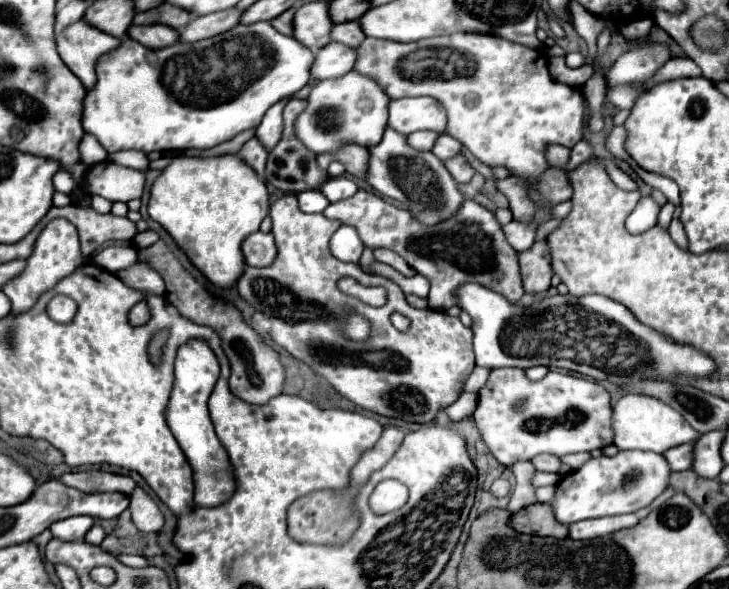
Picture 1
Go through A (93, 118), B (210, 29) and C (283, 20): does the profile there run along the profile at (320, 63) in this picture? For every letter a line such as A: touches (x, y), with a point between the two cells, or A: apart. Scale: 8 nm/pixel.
A: touches (310, 65)
B: apart
C: apart

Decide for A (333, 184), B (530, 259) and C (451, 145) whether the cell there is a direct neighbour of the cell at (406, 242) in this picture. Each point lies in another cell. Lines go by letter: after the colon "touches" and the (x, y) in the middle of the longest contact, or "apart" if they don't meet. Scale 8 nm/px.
A: touches (345, 198)
B: touches (520, 273)
C: apart

